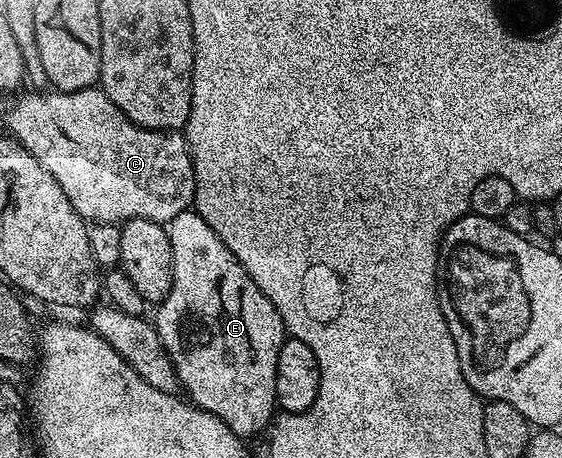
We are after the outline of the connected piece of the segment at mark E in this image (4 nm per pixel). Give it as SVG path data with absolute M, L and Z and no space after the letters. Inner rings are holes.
M196 210L180 212L167 225L173 251L173 281L167 298L156 305L155 327L173 363L178 385L196 408L215 414L230 430L242 438L268 429L277 408L275 370L279 350L285 345L287 333L279 310L271 306L271 298L255 286L243 270L239 258L227 250L223 238L215 234Z

